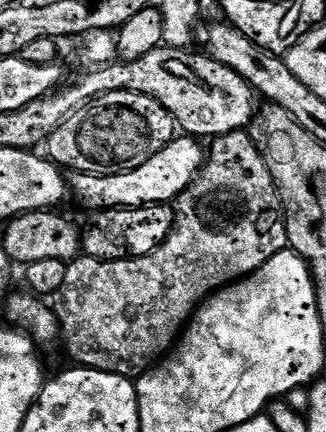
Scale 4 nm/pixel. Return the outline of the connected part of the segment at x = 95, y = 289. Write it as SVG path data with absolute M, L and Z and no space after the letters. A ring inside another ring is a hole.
M249 131L233 132L217 137L214 144L208 148L208 159L204 167L198 173L197 178L178 195L177 200L173 201L174 209L174 229L170 231L170 236L161 244L155 252L147 256L137 256L131 260L97 260L85 254L67 263L68 278L64 278L64 286L60 293L60 299L56 304L56 315L60 325L60 336L66 339L66 348L70 351L70 356L75 365L83 368L95 368L101 372L111 372L117 376L129 376L137 378L153 368L159 363L179 343L180 337L187 324L190 323L195 312L202 307L209 296L214 295L220 288L227 284L233 284L236 280L242 280L246 276L252 275L268 258L272 258L278 252L285 252L288 248L286 238L286 214L282 210L282 199L278 197L278 191L274 189L272 174L268 174L268 166L260 154L260 150L255 146L254 140L250 137Z

